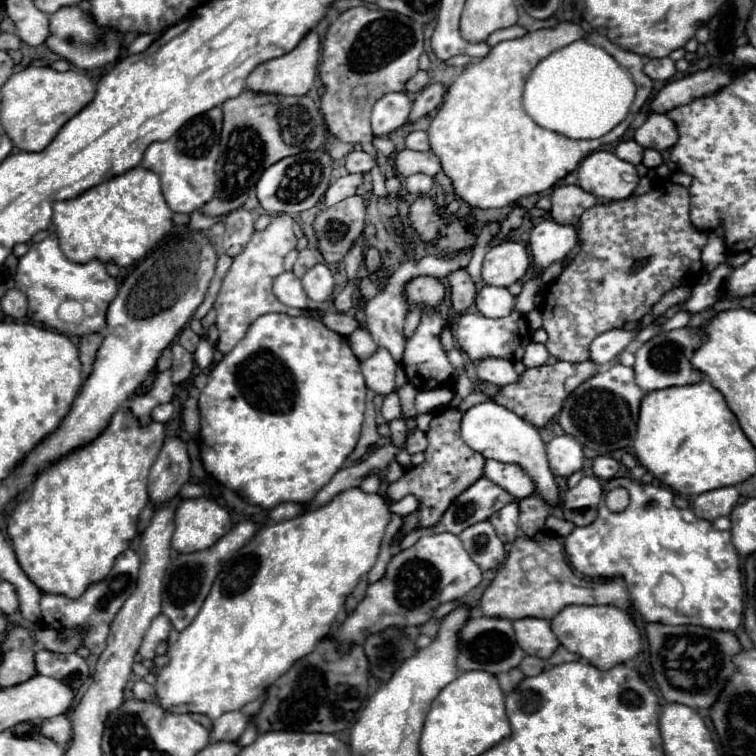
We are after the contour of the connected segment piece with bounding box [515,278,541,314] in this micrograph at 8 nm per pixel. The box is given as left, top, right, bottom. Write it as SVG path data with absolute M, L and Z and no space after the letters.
M529 280L523 284L523 292L517 296L515 300L515 310L521 314L527 314L531 310L535 310L535 290L541 286L541 280Z

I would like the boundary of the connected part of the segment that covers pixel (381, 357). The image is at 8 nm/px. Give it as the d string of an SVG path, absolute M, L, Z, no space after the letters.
M379 348L371 358L361 362L367 388L381 396L395 392L395 368L397 362L385 348Z

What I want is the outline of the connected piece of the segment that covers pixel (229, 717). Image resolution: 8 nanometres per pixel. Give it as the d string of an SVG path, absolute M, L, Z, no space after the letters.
M241 710L237 712L227 712L221 718L213 720L213 732L211 732L211 742L217 740L225 740L225 742L235 742L243 730L247 728L247 724L251 722L251 716L243 714Z

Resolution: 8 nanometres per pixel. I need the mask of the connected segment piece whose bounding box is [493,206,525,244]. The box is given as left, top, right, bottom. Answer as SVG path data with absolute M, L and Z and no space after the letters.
M517 206L517 208L507 216L507 220L501 224L501 232L499 232L499 236L493 240L493 244L501 242L513 228L519 228L519 226L521 226L521 218L523 218L523 214L525 214L525 208Z

